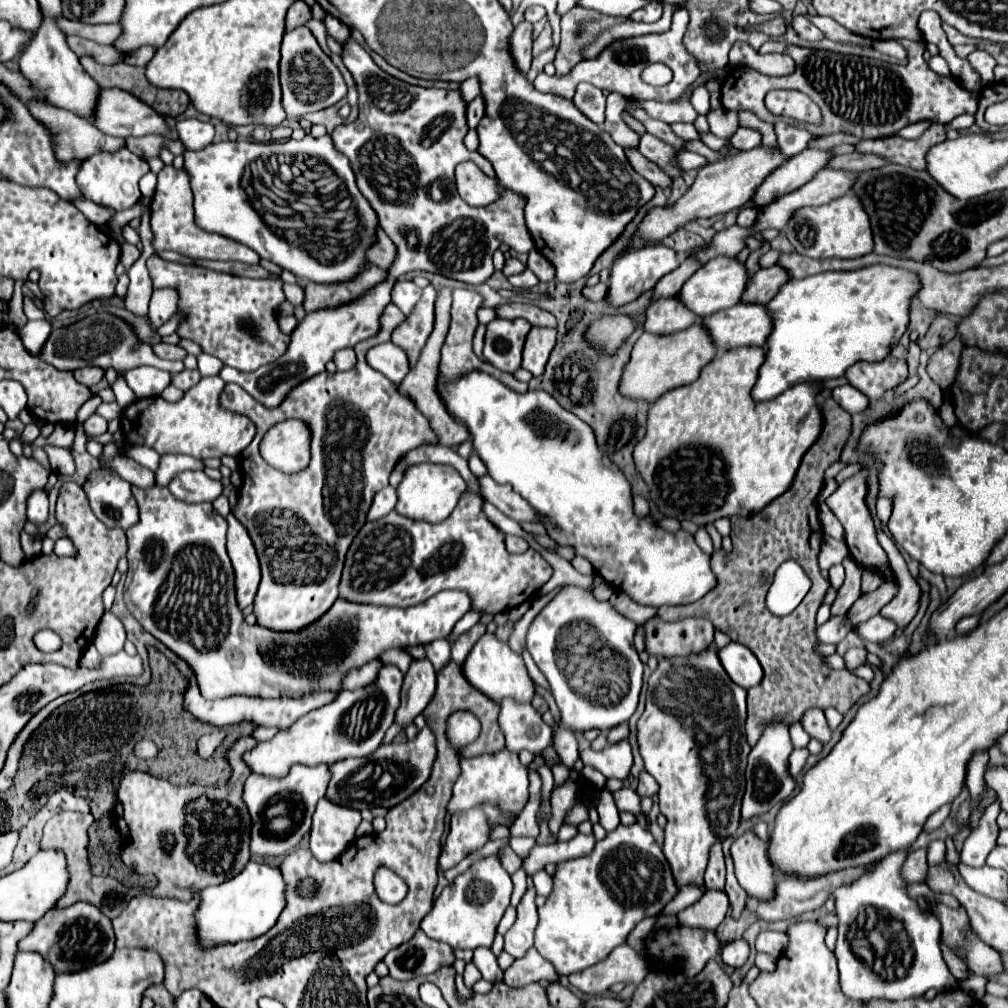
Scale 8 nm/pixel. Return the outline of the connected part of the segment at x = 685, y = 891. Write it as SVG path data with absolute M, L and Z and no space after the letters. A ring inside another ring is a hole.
M696 884L684 886L684 888L676 894L676 898L672 900L672 904L668 904L668 906L664 908L664 914L678 914L680 910L684 910L684 908L692 906L694 902L698 902L698 900L704 896L704 892L706 892L706 886L696 886Z

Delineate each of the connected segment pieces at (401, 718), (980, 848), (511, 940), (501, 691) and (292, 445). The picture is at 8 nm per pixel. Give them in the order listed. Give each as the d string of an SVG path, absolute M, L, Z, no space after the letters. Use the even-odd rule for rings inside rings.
M428 658L414 660L406 672L402 686L402 704L396 712L396 722L410 724L430 702L436 690L436 670Z
M998 800L988 808L988 812L984 812L984 816L980 818L980 824L970 832L970 836L964 842L964 848L960 852L960 860L968 866L984 866L988 854L994 850L996 846L996 838L998 838L998 824L996 824L996 816L1000 812Z
M534 888L526 890L522 902L518 904L516 922L504 936L504 950L512 958L522 958L534 946L534 930L536 930L536 924L538 924L534 898L536 898Z
M486 632L476 646L472 648L466 664L464 664L464 674L470 680L472 686L476 686L480 692L484 692L488 698L500 702L506 696L516 698L518 702L532 702L534 696L534 680L530 678L526 664L518 652L514 652L508 642L502 642L496 638L496 634Z
M286 420L272 426L262 440L262 454L268 464L286 474L304 470L310 462L310 432L306 430L308 426L300 420Z

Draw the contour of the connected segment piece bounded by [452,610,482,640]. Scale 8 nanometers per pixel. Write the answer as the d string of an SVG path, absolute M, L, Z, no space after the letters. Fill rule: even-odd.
M468 612L458 624L456 624L456 628L454 628L454 634L452 634L452 640L456 638L456 636L460 636L462 632L466 632L466 630L470 630L474 624L478 624L480 622L480 618L482 618L482 612Z

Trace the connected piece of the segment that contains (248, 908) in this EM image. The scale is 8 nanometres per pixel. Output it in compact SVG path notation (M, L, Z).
M250 860L246 868L224 884L202 890L202 904L196 910L198 940L202 946L252 940L268 932L286 904L286 882L278 866Z

